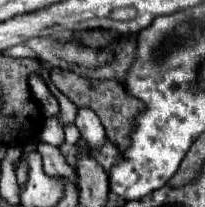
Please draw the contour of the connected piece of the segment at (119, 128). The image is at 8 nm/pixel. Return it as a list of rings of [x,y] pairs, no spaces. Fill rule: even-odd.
[[[52,70],[50,72],[50,78],[52,82],[56,84],[56,88],[68,96],[76,106],[84,106],[84,108],[92,108],[96,112],[100,112],[100,122],[106,130],[106,136],[118,146],[120,152],[126,150],[128,146],[128,134],[132,130],[132,120],[142,112],[142,102],[128,96],[124,86],[116,80],[90,80],[90,78],[84,78],[84,76],[78,76],[70,70]]]

